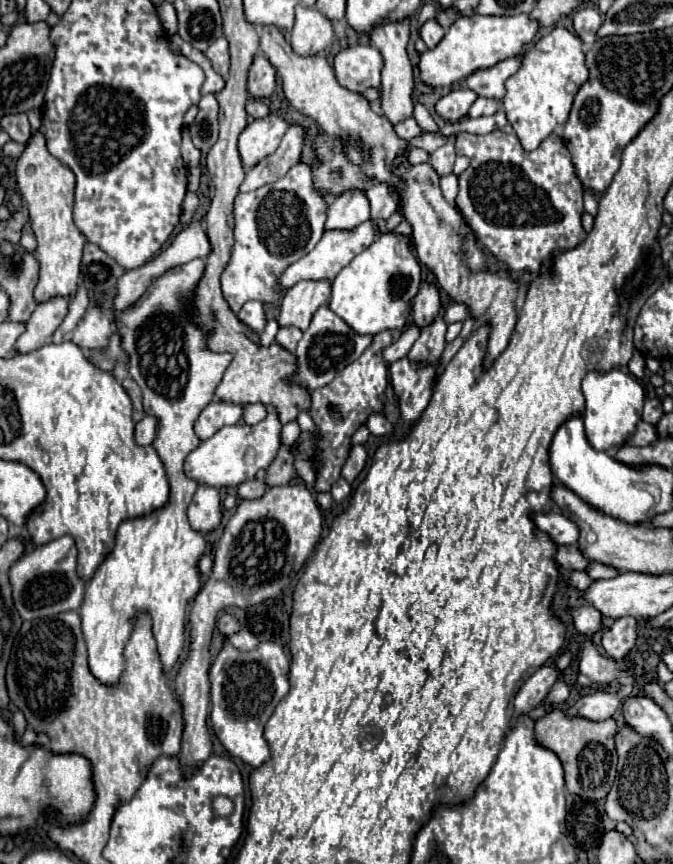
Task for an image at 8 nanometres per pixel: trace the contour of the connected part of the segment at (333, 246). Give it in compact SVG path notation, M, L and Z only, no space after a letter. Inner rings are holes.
M374 220L362 222L360 226L356 226L356 230L326 230L322 240L316 244L316 248L312 252L308 252L306 256L302 256L298 262L290 264L284 274L280 276L280 288L288 290L290 286L294 286L298 280L334 280L334 276L346 266L350 264L350 260L354 256L358 256L362 250L366 250L376 238L380 236L380 230L376 226Z

